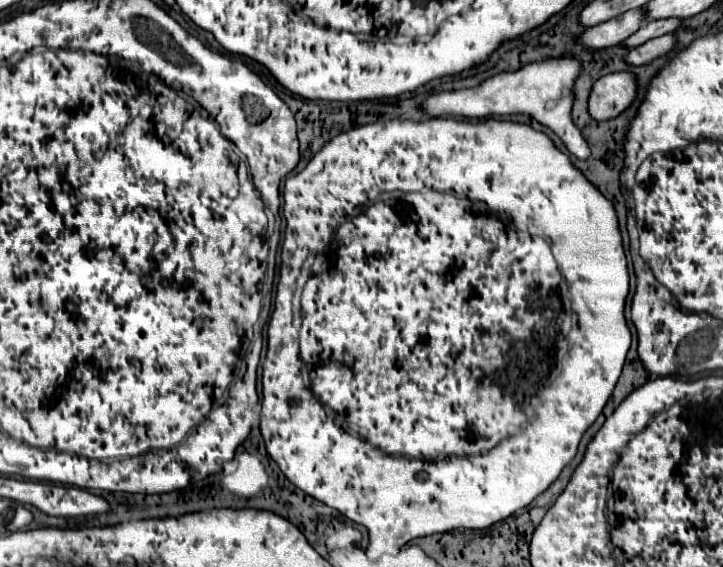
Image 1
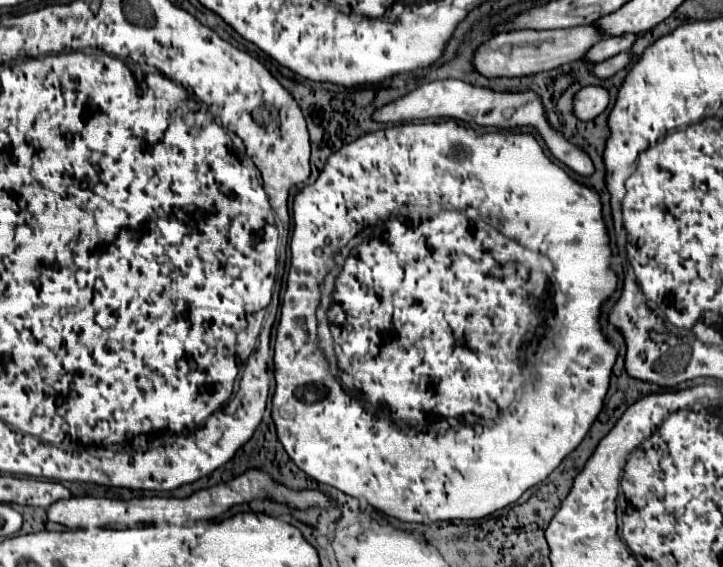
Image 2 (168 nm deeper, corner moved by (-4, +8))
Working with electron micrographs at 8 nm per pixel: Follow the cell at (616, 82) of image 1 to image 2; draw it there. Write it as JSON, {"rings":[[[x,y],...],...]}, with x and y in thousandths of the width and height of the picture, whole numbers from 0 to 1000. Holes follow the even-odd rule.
{"rings":[[[834,150],[806,153],[795,168],[795,178],[793,178],[793,192],[795,192],[798,210],[804,210],[804,213],[823,210],[826,203],[831,203],[842,189],[842,175],[845,175],[842,157]]]}

